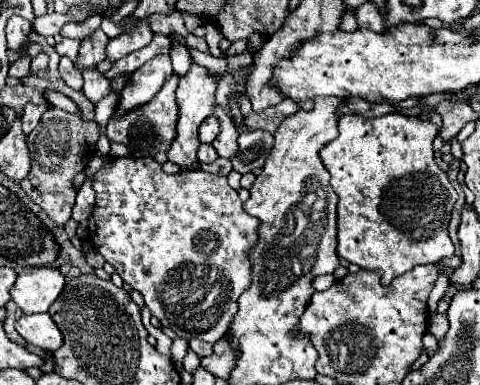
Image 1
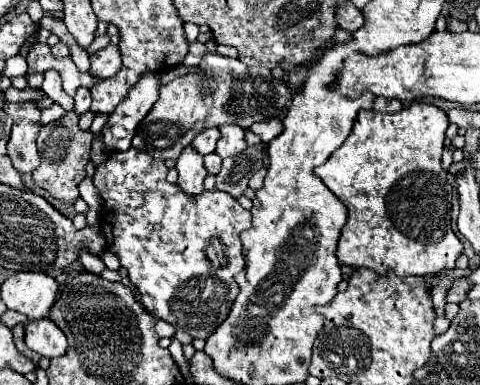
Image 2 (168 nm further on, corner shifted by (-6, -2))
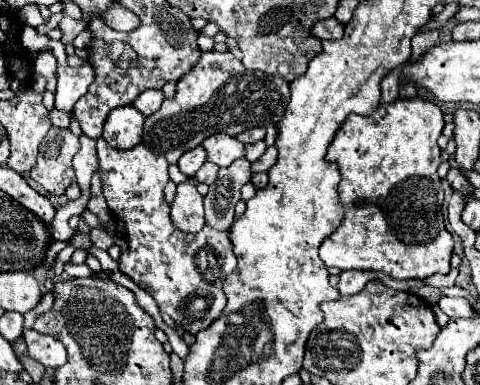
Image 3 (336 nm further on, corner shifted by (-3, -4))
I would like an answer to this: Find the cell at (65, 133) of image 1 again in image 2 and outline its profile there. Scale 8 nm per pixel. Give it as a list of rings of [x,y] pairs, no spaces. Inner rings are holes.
[[[68,111],[64,117],[42,125],[38,135],[38,153],[40,153],[40,167],[32,173],[34,183],[44,189],[50,197],[74,203],[78,199],[78,183],[86,177],[86,165],[90,161],[90,143],[92,143],[92,131],[78,127],[78,115],[74,111]]]

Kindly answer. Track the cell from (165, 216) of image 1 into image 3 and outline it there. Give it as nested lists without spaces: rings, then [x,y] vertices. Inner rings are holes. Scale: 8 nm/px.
[[[101,137],[97,139],[97,157],[99,157],[99,173],[103,183],[103,195],[107,199],[107,205],[115,219],[123,221],[127,231],[123,239],[129,243],[129,249],[121,253],[119,265],[121,271],[127,273],[139,287],[149,291],[153,299],[157,301],[157,307],[167,313],[177,325],[181,325],[185,331],[191,331],[193,335],[205,327],[209,327],[223,311],[227,299],[221,289],[225,277],[237,267],[237,257],[233,253],[233,245],[229,241],[227,231],[215,231],[213,227],[205,225],[195,235],[185,235],[179,229],[173,227],[169,219],[169,205],[163,201],[163,189],[169,181],[167,175],[167,161],[161,155],[153,155],[145,145],[137,145],[133,149],[121,151],[109,147]]]

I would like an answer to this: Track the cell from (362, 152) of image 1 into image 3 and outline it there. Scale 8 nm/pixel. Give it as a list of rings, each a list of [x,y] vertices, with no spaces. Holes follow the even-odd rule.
[[[423,97],[397,99],[387,105],[381,103],[373,115],[363,117],[351,113],[345,119],[341,131],[337,131],[327,149],[327,159],[339,163],[343,177],[339,183],[339,201],[345,211],[339,229],[335,229],[319,247],[319,257],[327,267],[337,267],[341,271],[383,271],[393,279],[425,279],[435,273],[451,271],[453,237],[443,223],[443,187],[437,175],[437,167],[441,165],[437,139],[443,125],[441,109]]]

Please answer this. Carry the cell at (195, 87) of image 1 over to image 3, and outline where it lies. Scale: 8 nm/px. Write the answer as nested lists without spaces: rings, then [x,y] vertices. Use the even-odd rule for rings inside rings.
[[[197,181],[177,185],[175,201],[171,203],[171,219],[179,231],[197,233],[205,225],[203,221],[203,197],[197,193]]]

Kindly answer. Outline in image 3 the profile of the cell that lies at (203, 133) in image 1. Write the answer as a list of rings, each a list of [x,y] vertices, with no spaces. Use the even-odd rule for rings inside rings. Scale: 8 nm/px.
[[[195,147],[195,149],[187,151],[185,155],[181,155],[181,159],[179,159],[177,165],[179,165],[181,173],[185,173],[187,177],[193,177],[193,175],[197,173],[197,169],[199,169],[205,161],[207,161],[205,151],[203,151],[201,147]]]

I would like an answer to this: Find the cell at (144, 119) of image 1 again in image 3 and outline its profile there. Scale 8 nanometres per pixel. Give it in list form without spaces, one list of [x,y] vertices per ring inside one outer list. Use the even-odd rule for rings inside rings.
[[[209,51],[203,53],[199,63],[185,73],[177,83],[175,99],[165,99],[161,109],[145,119],[143,145],[155,155],[163,155],[167,163],[201,145],[217,131],[237,135],[253,127],[269,127],[285,115],[289,103],[289,81],[271,77],[261,71],[249,71],[231,53]]]

